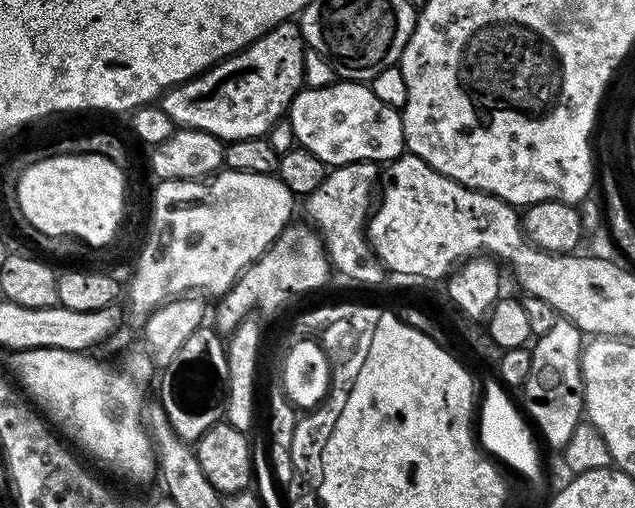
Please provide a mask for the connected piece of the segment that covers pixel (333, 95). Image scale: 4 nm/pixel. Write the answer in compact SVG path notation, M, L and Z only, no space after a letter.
M334 82L325 88L305 87L297 92L286 113L301 148L318 154L329 166L359 160L391 162L405 151L404 117L364 84Z

